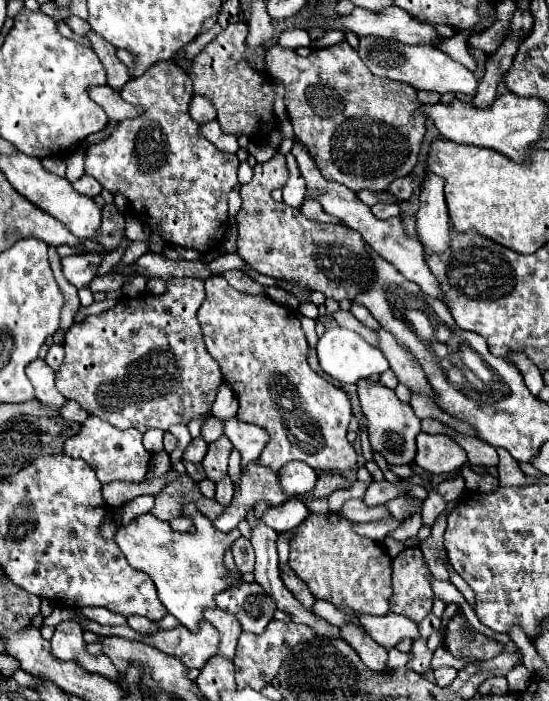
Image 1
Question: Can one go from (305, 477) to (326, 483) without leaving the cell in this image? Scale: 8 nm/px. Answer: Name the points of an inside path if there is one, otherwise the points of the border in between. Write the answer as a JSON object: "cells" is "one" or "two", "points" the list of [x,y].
{"cells":"two","points":[[296,497],[296,495],[305,495],[313,491],[313,488],[315,487],[315,482],[317,481],[318,473]]}

